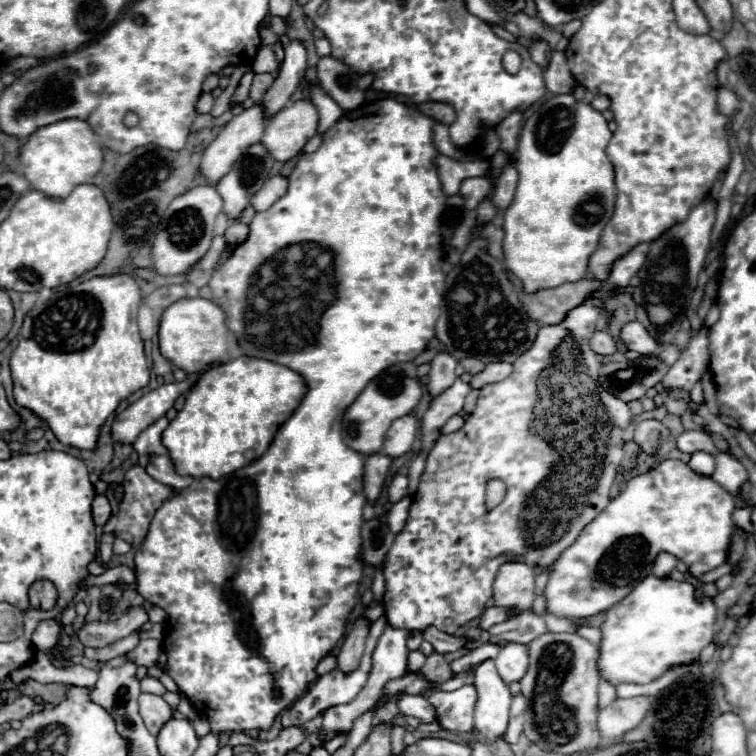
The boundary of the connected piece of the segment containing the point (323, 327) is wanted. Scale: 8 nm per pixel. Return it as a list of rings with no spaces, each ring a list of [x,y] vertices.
[[[382,99],[374,105],[376,115],[356,117],[348,113],[334,127],[324,133],[324,141],[318,151],[302,153],[298,165],[288,177],[288,193],[276,201],[268,211],[256,213],[250,223],[248,239],[234,249],[234,253],[214,271],[210,279],[212,301],[226,313],[228,329],[238,337],[242,351],[250,357],[270,359],[274,363],[286,365],[298,371],[308,385],[308,393],[294,411],[294,415],[284,421],[278,429],[268,453],[256,459],[252,465],[244,467],[240,473],[230,473],[220,479],[202,477],[186,491],[178,491],[174,497],[164,501],[156,511],[150,531],[142,543],[142,553],[138,549],[136,561],[136,581],[138,593],[152,605],[162,607],[174,621],[174,631],[168,635],[164,653],[168,657],[168,675],[176,685],[186,693],[190,703],[198,709],[202,717],[208,719],[212,733],[242,733],[246,729],[264,729],[268,731],[276,717],[288,709],[296,699],[300,699],[308,685],[318,679],[316,665],[328,655],[338,639],[346,631],[346,619],[358,599],[358,583],[362,579],[364,563],[360,559],[360,527],[362,527],[362,507],[366,497],[362,493],[362,473],[364,457],[342,441],[342,417],[348,405],[360,395],[364,385],[372,381],[380,371],[390,365],[414,361],[434,337],[434,325],[440,313],[440,301],[444,291],[444,273],[442,273],[442,237],[440,237],[440,213],[446,207],[446,197],[440,187],[440,179],[434,167],[434,157],[438,151],[432,145],[432,127],[434,121],[428,121],[416,109],[398,103],[396,99]]]

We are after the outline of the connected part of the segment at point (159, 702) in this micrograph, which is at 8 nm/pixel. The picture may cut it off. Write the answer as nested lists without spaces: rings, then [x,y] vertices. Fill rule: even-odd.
[[[142,693],[138,701],[140,701],[140,715],[142,715],[148,731],[152,735],[158,735],[158,731],[164,727],[164,723],[170,721],[174,715],[172,707],[162,697],[148,695],[148,693]]]

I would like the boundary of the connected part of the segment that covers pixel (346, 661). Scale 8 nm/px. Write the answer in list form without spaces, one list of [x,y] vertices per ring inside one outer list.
[[[358,617],[350,629],[350,633],[344,639],[344,645],[338,653],[338,669],[352,671],[360,663],[360,657],[364,653],[364,643],[370,631],[370,621],[366,617]]]

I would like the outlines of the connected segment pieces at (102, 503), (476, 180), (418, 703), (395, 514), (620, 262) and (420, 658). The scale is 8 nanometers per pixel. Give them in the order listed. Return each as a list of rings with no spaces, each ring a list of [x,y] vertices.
[[[96,495],[92,503],[92,515],[96,525],[104,525],[110,519],[110,501],[106,495]]]
[[[472,177],[466,179],[460,187],[460,195],[468,209],[476,209],[486,197],[492,193],[492,183],[488,177]]]
[[[404,695],[398,703],[400,711],[404,715],[410,715],[414,719],[418,719],[420,723],[436,723],[438,715],[436,709],[430,705],[430,701],[422,695]]]
[[[406,496],[398,503],[393,504],[388,511],[387,524],[392,533],[396,534],[403,529],[408,518],[411,503],[411,497]]]
[[[640,243],[634,249],[630,249],[626,255],[618,257],[608,273],[608,281],[618,287],[628,287],[632,275],[636,275],[638,269],[642,267],[646,253],[648,253],[648,243]]]
[[[410,651],[410,657],[408,657],[408,669],[410,669],[410,673],[418,673],[420,671],[420,667],[424,665],[424,661],[426,661],[426,655],[422,653],[422,651]]]

